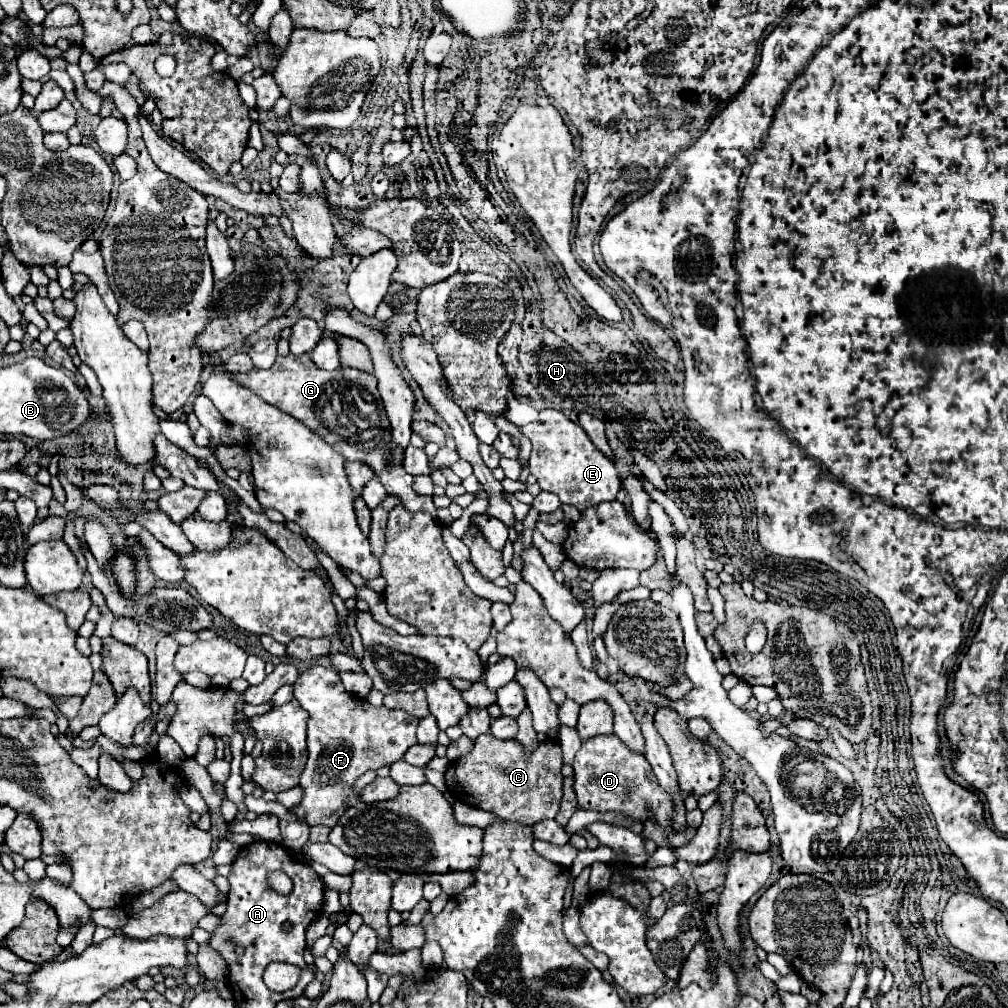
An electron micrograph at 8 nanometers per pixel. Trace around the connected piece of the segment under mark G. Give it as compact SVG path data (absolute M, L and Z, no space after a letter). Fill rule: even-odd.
M288 354L288 356L278 356L274 366L268 370L252 368L250 372L234 374L234 378L236 378L236 382L242 382L242 386L254 390L254 394L258 394L268 404L278 406L282 412L294 416L304 426L318 432L346 460L366 462L380 478L386 492L398 496L402 500L402 506L406 506L406 510L430 512L436 516L432 498L414 494L412 476L400 464L404 452L398 450L398 454L394 454L394 462L390 466L386 466L386 450L390 450L390 424L388 424L386 412L384 412L378 388L372 386L372 374L360 372L356 368L346 368L346 370L336 368L336 370L328 372L328 370L314 366L314 362L310 362L308 354L302 354L302 356ZM340 388L346 388L352 394L352 398L364 400L364 404L356 402L356 406L352 410L348 406L348 402L344 400L346 390L340 390Z

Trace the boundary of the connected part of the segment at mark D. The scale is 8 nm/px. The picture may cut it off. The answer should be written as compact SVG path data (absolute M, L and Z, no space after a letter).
M616 734L584 740L572 766L574 790L582 810L624 812L630 814L636 822L644 822L646 812L652 810L656 814L656 820L664 828L670 828L670 814L674 810L670 796L658 786L646 758L642 754L626 750L626 744Z

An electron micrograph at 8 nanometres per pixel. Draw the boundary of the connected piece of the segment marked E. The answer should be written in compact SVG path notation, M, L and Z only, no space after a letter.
M542 410L538 420L526 424L522 434L532 442L530 454L530 474L538 478L538 486L546 492L554 492L562 504L572 504L578 510L586 510L598 502L616 500L620 492L620 478L610 462L594 444L590 442L584 428L568 420L558 410Z

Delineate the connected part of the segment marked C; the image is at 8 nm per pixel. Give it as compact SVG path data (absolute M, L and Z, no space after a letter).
M490 734L476 738L474 750L454 760L446 770L448 790L462 802L492 812L502 820L534 826L540 820L554 818L562 800L562 750L560 744L546 740L534 754L522 754L514 740L498 740Z

